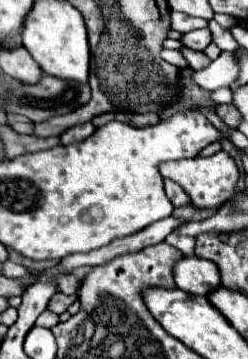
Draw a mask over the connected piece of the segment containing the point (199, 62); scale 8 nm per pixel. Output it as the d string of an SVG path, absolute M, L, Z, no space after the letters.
M184 47L182 49L182 53L184 53L184 57L188 59L188 63L190 63L190 67L192 69L206 69L210 63L212 63L212 59L204 53L204 51L194 51L194 49L188 49L188 47Z

